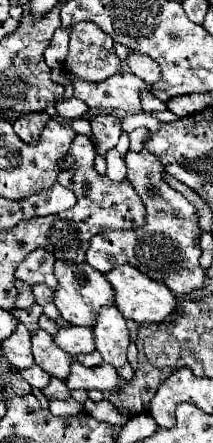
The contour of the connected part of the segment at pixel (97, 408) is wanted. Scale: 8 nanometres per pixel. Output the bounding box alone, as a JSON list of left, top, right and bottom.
[84,398,128,426]

